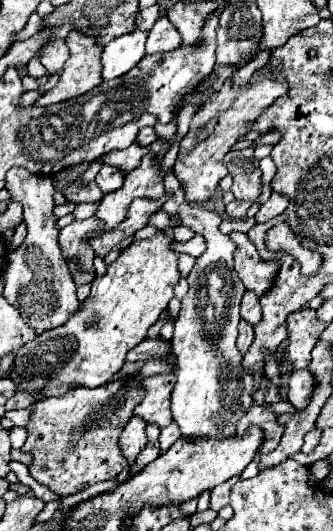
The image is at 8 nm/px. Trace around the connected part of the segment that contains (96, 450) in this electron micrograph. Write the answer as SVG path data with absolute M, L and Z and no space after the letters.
M130 377L94 389L78 387L66 395L34 403L34 413L26 427L28 439L22 447L22 451L34 455L30 475L60 497L72 495L84 485L114 479L128 467L120 449L120 433L142 397L144 389L140 379Z

